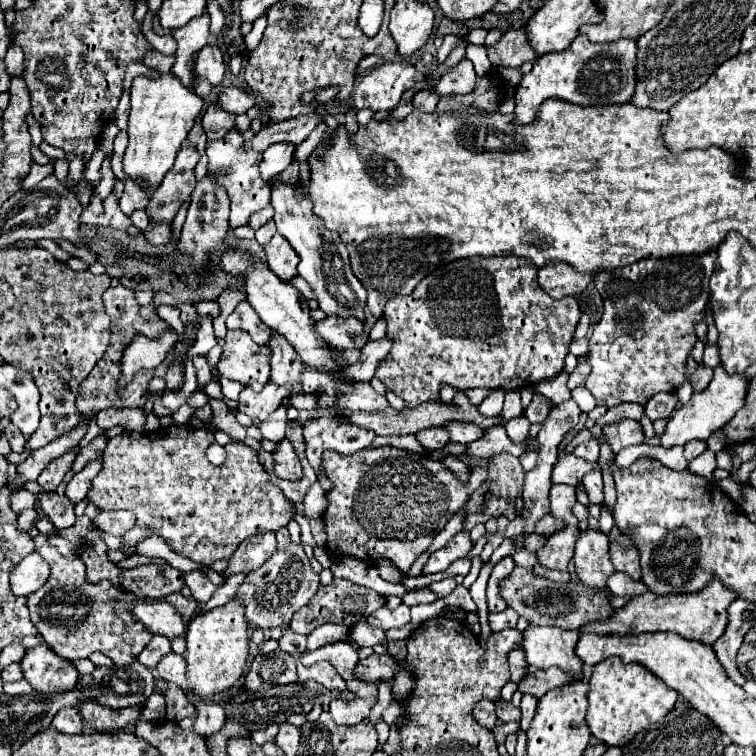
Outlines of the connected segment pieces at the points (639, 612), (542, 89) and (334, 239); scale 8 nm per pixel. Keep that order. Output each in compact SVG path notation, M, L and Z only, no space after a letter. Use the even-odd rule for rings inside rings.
M711 578L709 586L701 588L697 594L653 594L645 592L635 596L629 604L619 608L609 620L591 622L583 628L583 632L597 632L597 634L643 634L643 632L675 632L689 640L713 644L721 638L727 626L727 608L737 598L719 578Z
M583 34L563 52L543 54L533 64L533 70L523 76L521 86L515 92L515 124L529 124L537 118L539 108L549 98L561 98L581 106L605 106L627 104L635 90L635 60L637 40L617 40L609 44L593 44Z
M279 176L271 178L271 204L275 208L275 224L277 232L283 234L293 250L299 254L299 276L309 282L309 286L315 290L319 308L327 314L343 316L343 318L357 318L365 320L365 304L367 304L367 292L363 284L353 276L349 266L349 254L345 244L341 242L337 232L331 232L325 228L321 218L313 212L313 204L309 200L309 194L303 192L303 198L295 198L295 184L285 184L279 180Z

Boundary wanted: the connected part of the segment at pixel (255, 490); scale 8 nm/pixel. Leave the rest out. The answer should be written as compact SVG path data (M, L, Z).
M193 426L159 428L157 432L145 434L139 440L131 440L129 434L109 440L103 452L101 472L93 478L87 500L97 508L129 510L135 514L135 528L121 538L123 544L119 550L125 556L135 556L137 544L143 542L153 530L167 542L173 552L183 554L197 564L209 566L217 560L229 560L245 538L261 532L277 532L281 528L287 528L289 522L295 520L293 502L285 498L279 486L271 484L269 474L259 462L257 450L245 446L243 442L231 440L225 446L227 460L221 466L213 466L205 456L205 450L211 442L213 432Z

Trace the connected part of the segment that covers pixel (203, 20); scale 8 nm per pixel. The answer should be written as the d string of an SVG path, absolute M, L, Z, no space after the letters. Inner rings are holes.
M207 12L199 18L193 18L187 22L187 26L175 28L173 38L177 40L177 60L173 66L173 74L187 86L193 88L193 74L191 74L191 62L193 52L201 50L209 42L209 16Z

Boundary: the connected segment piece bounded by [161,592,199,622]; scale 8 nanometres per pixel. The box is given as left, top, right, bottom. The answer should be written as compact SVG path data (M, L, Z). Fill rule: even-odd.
M181 592L171 594L169 598L161 598L161 600L169 602L171 606L175 606L175 610L181 614L183 622L189 622L189 620L193 618L193 614L197 612L197 606L199 606L199 604L197 604L193 598L185 598Z

